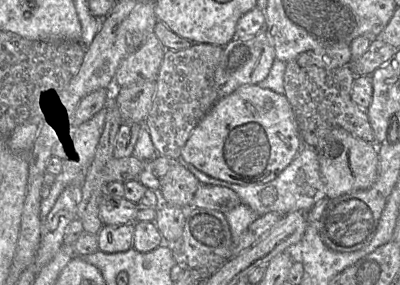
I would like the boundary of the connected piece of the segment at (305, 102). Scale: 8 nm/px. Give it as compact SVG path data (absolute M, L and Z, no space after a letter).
M296 60L286 63L284 88L287 100L295 114L303 146L316 149L335 128L343 128L368 143L374 142L374 133L366 110L351 99L355 76L348 66L325 70L316 66L300 67Z

